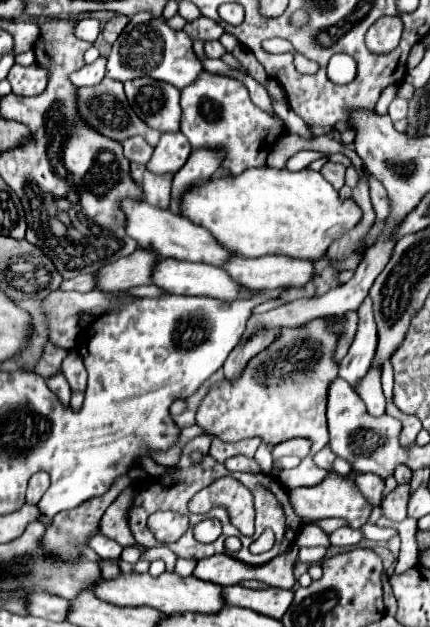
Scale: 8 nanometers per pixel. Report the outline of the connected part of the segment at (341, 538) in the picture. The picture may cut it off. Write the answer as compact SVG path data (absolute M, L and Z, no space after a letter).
M341 528L335 530L333 536L329 536L333 546L357 546L363 540L363 532L361 530L353 530L353 528Z

